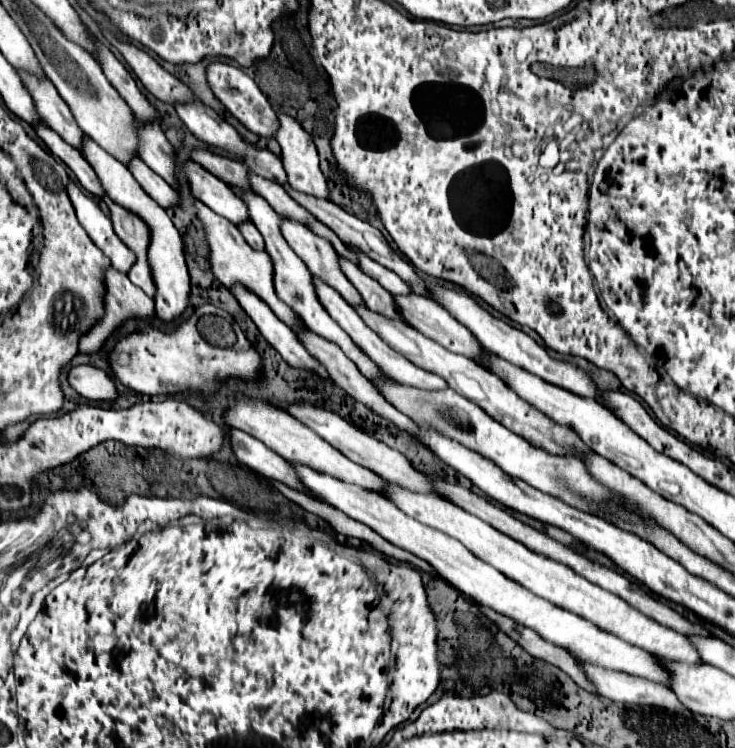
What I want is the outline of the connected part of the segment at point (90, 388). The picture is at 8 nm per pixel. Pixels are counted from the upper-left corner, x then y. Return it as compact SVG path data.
M77 365L67 371L67 383L85 399L115 399L115 381L103 369L91 365Z

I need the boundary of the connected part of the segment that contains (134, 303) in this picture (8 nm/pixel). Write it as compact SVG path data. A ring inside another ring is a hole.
M109 267L105 269L105 291L103 291L103 317L97 321L97 325L93 325L93 329L89 329L89 333L81 335L79 341L79 351L83 353L93 353L99 351L101 345L105 343L105 339L111 335L111 331L115 327L119 327L125 319L129 317L139 317L139 319L151 319L155 315L155 305L153 299L147 297L139 287L135 287L129 277L125 273L119 273L117 269Z

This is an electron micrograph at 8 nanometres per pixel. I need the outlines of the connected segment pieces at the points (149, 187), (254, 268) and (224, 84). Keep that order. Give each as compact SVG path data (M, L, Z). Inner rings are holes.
M133 157L129 163L127 163L127 169L133 173L133 177L143 185L143 189L161 205L161 207L173 207L179 203L179 197L177 193L173 191L173 187L157 177L157 173L153 173L139 157Z
M193 199L193 205L195 205L195 213L203 225L203 231L205 231L205 241L209 247L209 263L211 263L211 271L217 277L217 281L223 283L225 287L231 287L237 281L243 283L249 291L253 291L257 297L261 297L285 325L295 329L299 323L299 317L275 295L273 267L271 267L269 255L265 251L255 251L253 247L249 247L247 241L241 237L239 229L231 221L225 221L225 217L213 213L205 203L199 203L197 199Z
M211 61L205 69L205 75L207 75L207 83L213 91L213 95L231 111L233 117L237 117L249 131L257 133L257 135L263 135L263 137L273 137L277 127L279 127L279 121L271 109L271 103L267 101L267 97L259 91L259 87L255 85L255 81L239 67L231 67L229 63L225 61Z

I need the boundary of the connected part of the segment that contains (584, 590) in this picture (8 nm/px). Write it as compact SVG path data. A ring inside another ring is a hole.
M383 481L383 483L385 483L383 489L387 493L387 499L393 501L403 513L407 513L409 517L413 517L413 519L417 519L417 521L421 521L421 523L425 523L433 529L439 529L439 531L459 539L479 559L493 565L503 575L511 577L513 581L519 581L529 591L533 591L533 593L541 595L543 599L555 603L557 607L565 607L571 613L577 613L579 617L589 619L597 627L601 627L601 629L621 637L623 641L627 641L635 647L641 647L641 649L645 649L645 651L649 651L657 657L663 657L663 659L669 659L669 661L683 661L683 663L689 663L689 665L703 663L697 649L695 649L695 645L685 635L681 635L681 633L653 621L651 617L643 615L639 609L627 605L627 601L623 601L621 597L597 587L595 583L587 581L585 577L581 577L579 573L569 569L567 565L527 549L523 543L507 537L505 533L493 529L491 525L485 525L485 521L481 521L479 517L473 517L471 513L463 511L455 503L439 497L437 493L417 493L417 491L405 489L397 483L391 483L391 481Z

